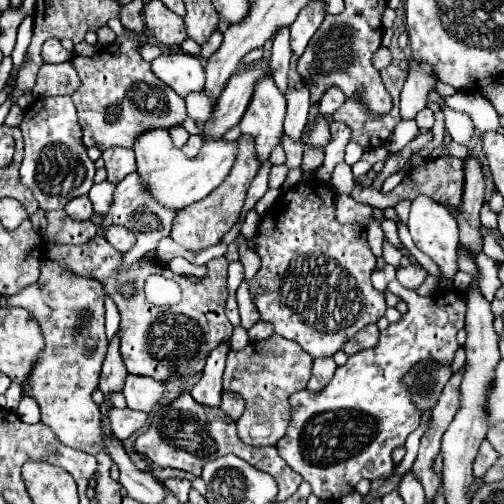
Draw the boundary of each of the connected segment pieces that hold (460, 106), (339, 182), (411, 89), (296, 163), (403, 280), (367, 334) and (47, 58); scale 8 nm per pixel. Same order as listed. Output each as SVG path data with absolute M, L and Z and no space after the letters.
M458 91L455 95L444 96L442 99L450 109L465 111L473 119L477 131L483 133L483 131L493 131L493 129L497 131L499 129L499 115L497 115L495 107L478 91Z
M347 163L337 165L335 171L333 171L333 177L331 177L329 185L331 185L331 189L335 193L347 193L347 195L351 195L353 187L355 187L355 177L351 173L351 165L347 165Z
M421 63L419 71L409 71L409 77L401 91L401 103L399 103L401 119L415 119L415 115L421 109L425 109L427 93L435 89L435 83L437 75L425 63Z
M283 137L283 147L287 153L287 169L299 169L301 167L301 155L303 155L303 147L301 143L293 143L289 137Z
M409 265L409 267L399 267L397 269L397 281L407 287L407 289L417 289L427 277L427 271L423 267L415 267L415 265Z
M369 325L369 327L363 327L363 331L357 331L345 345L343 345L343 351L347 355L353 355L357 351L363 351L363 349L369 349L369 347L375 347L375 343L379 341L379 329L377 325Z
M47 39L47 41L43 43L41 55L43 55L43 61L45 61L45 63L63 63L63 61L71 61L71 57L73 57L73 53L67 51L67 49L61 45L59 39Z

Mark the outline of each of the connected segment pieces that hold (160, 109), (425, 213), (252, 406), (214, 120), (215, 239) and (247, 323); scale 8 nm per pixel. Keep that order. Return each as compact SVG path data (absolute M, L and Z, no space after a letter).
M117 37L113 45L101 49L95 57L81 57L75 55L73 57L73 67L77 67L77 73L81 77L81 87L73 93L73 103L77 107L77 117L79 117L79 125L83 129L83 145L85 147L99 147L101 151L105 151L107 147L115 147L115 145L123 145L123 147L131 147L133 139L147 131L147 129L169 129L173 125L181 125L187 117L185 111L185 99L179 97L171 87L167 87L163 81L159 81L149 63L141 59L141 55L137 53L139 43L129 39L129 37Z
M419 195L413 203L411 203L411 213L409 213L409 223L407 223L413 243L417 245L417 249L421 249L425 255L429 255L441 269L441 277L455 277L457 273L457 245L459 245L459 229L457 229L457 221L451 217L449 209L435 203L431 197L427 195Z
M273 335L265 341L253 341L241 351L229 351L223 389L235 391L245 399L245 411L237 419L239 439L251 447L275 445L287 429L291 411L289 411L289 395L307 387L309 371L313 359L295 343L287 341L279 335Z
M249 69L229 79L227 87L223 87L223 95L219 95L219 103L215 103L215 111L211 111L211 117L203 123L197 123L203 139L221 139L239 123L247 103L251 101L253 87L263 75L265 71L261 69Z
M241 135L239 137L239 155L237 155L237 161L231 169L231 175L211 195L207 195L199 203L193 203L191 207L185 207L183 211L177 211L175 221L173 221L173 229L171 229L171 237L175 239L175 243L183 245L187 251L193 251L193 253L219 243L221 237L239 219L241 209L243 209L243 201L245 201L245 193L247 193L253 177L257 175L259 167L261 167L261 161L257 157L255 143L251 143L251 135Z
M243 281L237 289L237 303L239 303L239 315L241 315L241 327L249 329L255 325L255 321L259 319L259 313L251 301L251 295L249 295L249 283Z

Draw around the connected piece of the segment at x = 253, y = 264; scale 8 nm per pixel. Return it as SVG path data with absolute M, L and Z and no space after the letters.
M241 245L239 247L239 259L241 259L241 263L243 263L243 267L245 267L245 279L249 281L255 273L257 273L257 269L261 267L261 261L259 261L259 255L257 253L253 253L251 249L247 249L247 245Z

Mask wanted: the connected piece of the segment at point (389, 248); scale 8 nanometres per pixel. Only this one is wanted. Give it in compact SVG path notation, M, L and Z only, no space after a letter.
M387 239L383 241L383 259L385 259L385 263L389 263L389 265L398 268L402 257L403 253L397 251L397 249L387 241Z

